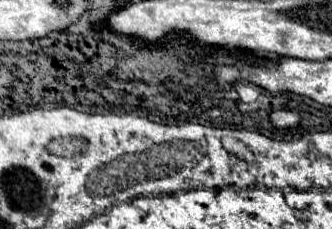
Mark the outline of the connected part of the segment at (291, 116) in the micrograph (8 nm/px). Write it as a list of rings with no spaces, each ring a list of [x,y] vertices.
[[[289,109],[273,111],[269,117],[271,117],[275,127],[295,127],[299,123],[299,115],[295,111],[289,111]]]

